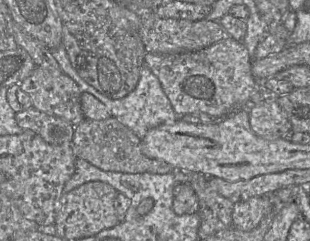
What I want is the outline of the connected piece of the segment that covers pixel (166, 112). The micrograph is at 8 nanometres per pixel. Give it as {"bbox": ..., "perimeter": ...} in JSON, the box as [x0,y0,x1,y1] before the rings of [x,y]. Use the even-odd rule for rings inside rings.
{"bbox":[50,44,178,140],"perimeter":[[[62,44],[54,49],[50,49],[50,51],[62,72],[74,80],[82,92],[92,94],[103,103],[109,110],[111,116],[115,117],[120,123],[130,129],[140,140],[146,135],[148,130],[162,124],[173,124],[177,121],[178,116],[175,114],[159,79],[152,73],[147,65],[142,65],[138,83],[133,91],[121,99],[110,99],[98,92],[78,75],[76,70],[72,67],[66,49]]]}

